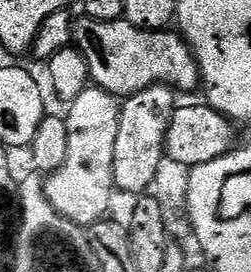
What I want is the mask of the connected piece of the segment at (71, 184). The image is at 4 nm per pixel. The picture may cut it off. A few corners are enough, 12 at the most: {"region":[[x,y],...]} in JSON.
{"region":[[88,88],[66,107],[65,162],[46,175],[65,220],[113,194],[120,103]]}

